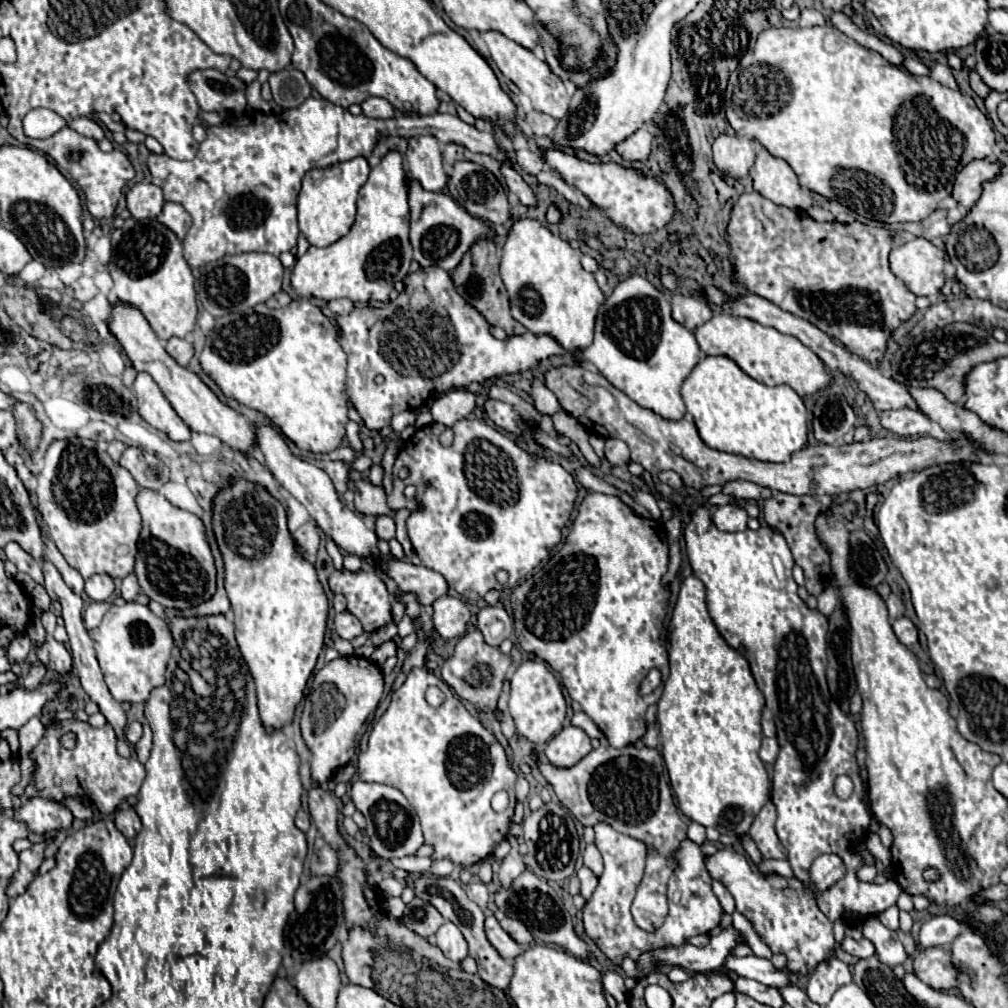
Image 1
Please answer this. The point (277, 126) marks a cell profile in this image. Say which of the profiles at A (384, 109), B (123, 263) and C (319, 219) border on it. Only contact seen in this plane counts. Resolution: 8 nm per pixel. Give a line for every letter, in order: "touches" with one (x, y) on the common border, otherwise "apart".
A: touches (378, 118)
B: touches (185, 258)
C: touches (319, 167)

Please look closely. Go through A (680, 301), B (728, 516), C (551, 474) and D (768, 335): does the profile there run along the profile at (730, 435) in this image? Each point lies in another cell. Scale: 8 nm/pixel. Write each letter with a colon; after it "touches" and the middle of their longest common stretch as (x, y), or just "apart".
A: apart
B: apart
C: apart
D: touches (754, 378)

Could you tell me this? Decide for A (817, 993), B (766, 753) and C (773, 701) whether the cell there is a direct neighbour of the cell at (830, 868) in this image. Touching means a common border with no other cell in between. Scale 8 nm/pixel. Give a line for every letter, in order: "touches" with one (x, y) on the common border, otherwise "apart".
A: touches (822, 962)
B: apart
C: touches (831, 886)

